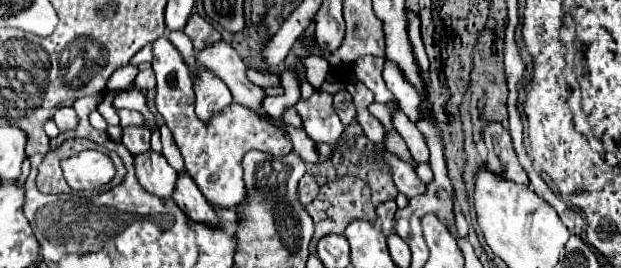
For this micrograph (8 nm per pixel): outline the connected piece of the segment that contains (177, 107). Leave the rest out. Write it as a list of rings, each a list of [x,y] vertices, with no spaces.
[[[163,36],[159,42],[153,42],[153,70],[157,74],[157,112],[165,118],[167,128],[173,132],[175,144],[181,150],[185,160],[185,170],[199,186],[207,202],[215,212],[223,208],[237,210],[245,202],[247,190],[243,182],[241,160],[249,150],[267,152],[273,156],[285,156],[291,152],[291,142],[281,128],[277,128],[269,118],[259,112],[231,102],[223,112],[211,116],[209,122],[203,122],[195,114],[195,92],[191,90],[191,70],[181,58],[179,50]]]

